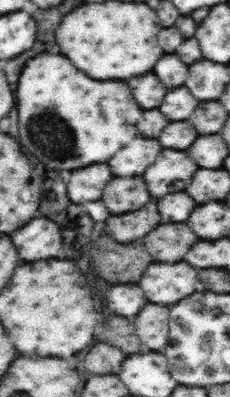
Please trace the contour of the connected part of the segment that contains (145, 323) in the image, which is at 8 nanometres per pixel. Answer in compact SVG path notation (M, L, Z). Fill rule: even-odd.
M148 303L138 315L136 315L136 335L148 347L150 351L160 351L168 345L169 333L168 307L152 305Z

